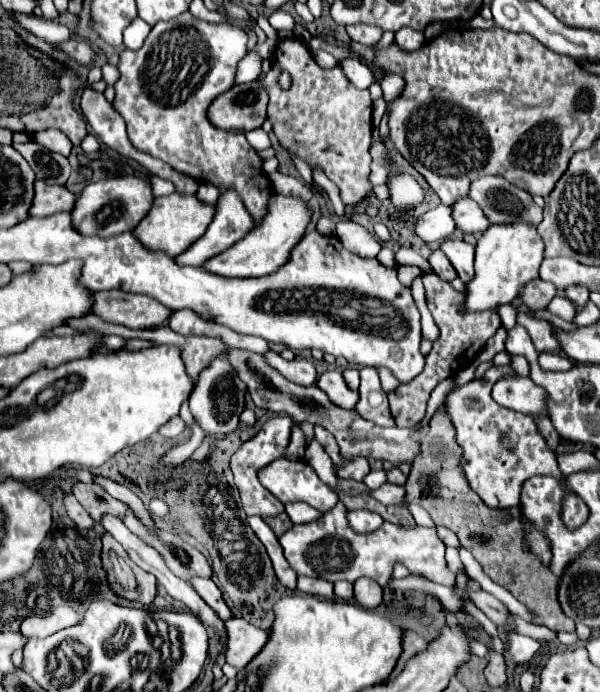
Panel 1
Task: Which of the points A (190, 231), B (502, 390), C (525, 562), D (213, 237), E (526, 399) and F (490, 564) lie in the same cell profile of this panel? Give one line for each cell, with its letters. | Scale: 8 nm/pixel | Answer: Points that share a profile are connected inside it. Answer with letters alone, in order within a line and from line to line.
A
B E
C F
D

